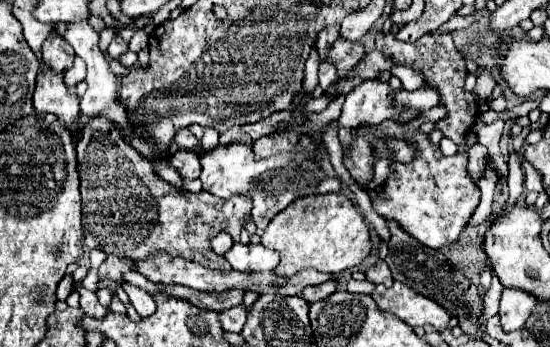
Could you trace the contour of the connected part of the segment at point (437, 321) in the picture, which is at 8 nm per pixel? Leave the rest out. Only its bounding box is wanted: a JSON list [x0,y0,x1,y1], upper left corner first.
[371,281,451,331]

